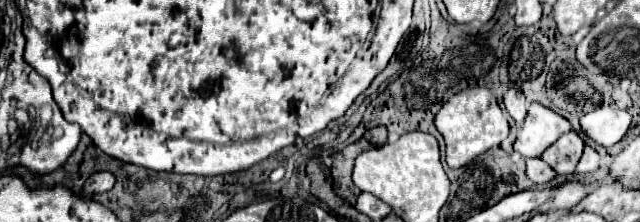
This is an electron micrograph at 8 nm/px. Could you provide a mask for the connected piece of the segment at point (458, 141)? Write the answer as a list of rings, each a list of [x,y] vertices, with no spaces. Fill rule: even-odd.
[[[465,88],[457,92],[455,96],[451,96],[437,112],[435,126],[445,138],[445,146],[447,146],[445,162],[449,164],[449,168],[461,168],[473,162],[483,152],[487,152],[491,146],[501,144],[509,134],[509,124],[493,92],[487,88]]]

